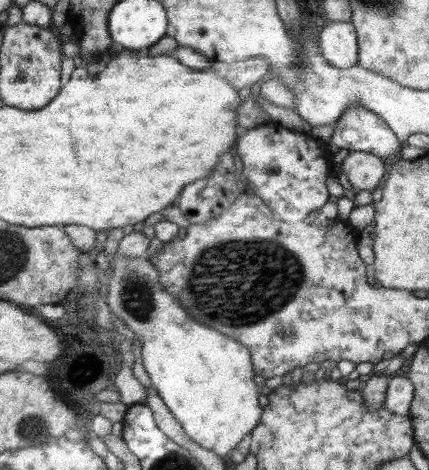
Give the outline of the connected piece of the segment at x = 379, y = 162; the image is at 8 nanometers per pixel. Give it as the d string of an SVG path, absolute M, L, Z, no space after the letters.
M349 152L340 167L355 191L374 191L385 171L384 159L366 152Z

